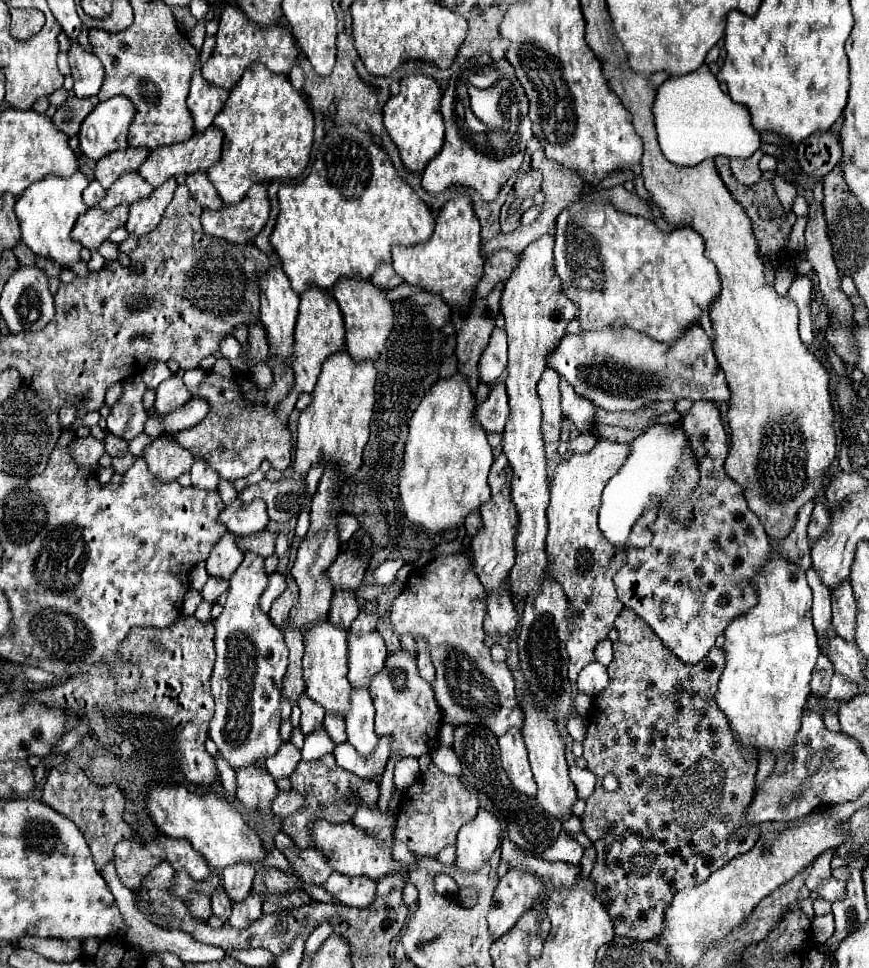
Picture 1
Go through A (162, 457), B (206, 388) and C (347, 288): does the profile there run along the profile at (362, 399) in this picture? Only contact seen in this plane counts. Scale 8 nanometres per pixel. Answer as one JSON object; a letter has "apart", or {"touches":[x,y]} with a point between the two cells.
{"A":"apart","B":{"touches":[293,456]},"C":{"touches":[355,358]}}

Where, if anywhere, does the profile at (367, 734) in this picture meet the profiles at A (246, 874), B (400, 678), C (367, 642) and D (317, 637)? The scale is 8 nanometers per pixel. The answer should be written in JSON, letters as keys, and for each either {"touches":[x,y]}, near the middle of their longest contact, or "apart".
{"A":"apart","B":{"touches":[375,712]},"C":{"touches":[359,687]},"D":{"touches":[348,703]}}

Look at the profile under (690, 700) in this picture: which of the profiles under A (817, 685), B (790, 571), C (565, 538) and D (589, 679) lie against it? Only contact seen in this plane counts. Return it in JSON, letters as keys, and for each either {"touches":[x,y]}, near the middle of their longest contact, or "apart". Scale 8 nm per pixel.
{"A":"apart","B":{"touches":[724,712]},"C":{"touches":[616,617]},"D":{"touches":[606,685]}}

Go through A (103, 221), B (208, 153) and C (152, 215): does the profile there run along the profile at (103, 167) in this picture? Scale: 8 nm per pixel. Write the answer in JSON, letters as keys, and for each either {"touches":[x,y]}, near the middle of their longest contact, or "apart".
{"A":"apart","B":{"touches":[143,160]},"C":"apart"}

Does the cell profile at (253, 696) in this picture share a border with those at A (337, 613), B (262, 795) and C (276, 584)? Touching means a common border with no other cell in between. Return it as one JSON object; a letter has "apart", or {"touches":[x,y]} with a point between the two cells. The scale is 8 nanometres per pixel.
{"A":"apart","B":{"touches":[248,765]},"C":{"touches":[260,596]}}

